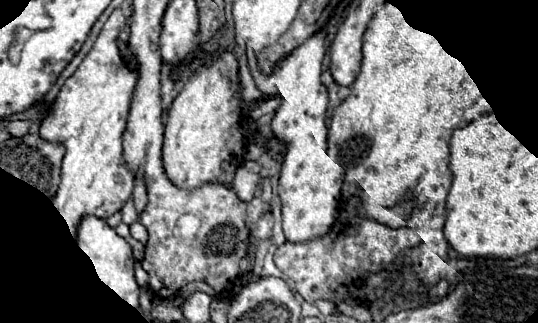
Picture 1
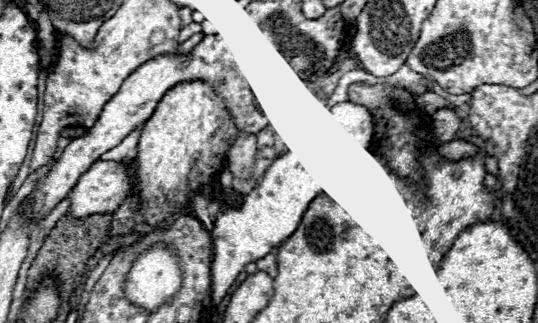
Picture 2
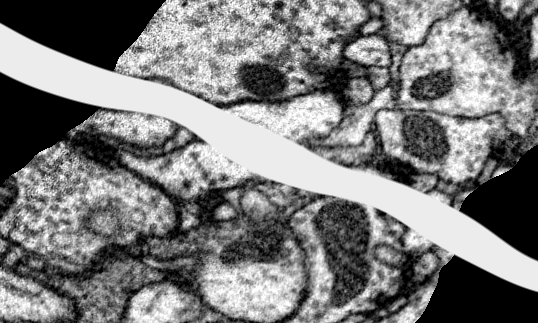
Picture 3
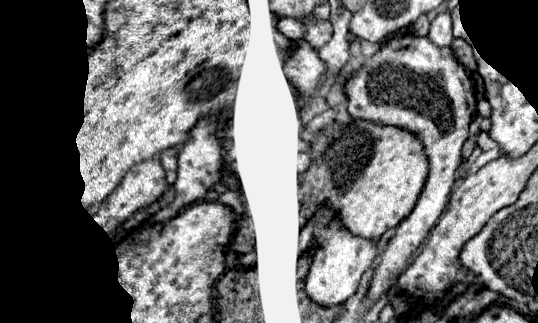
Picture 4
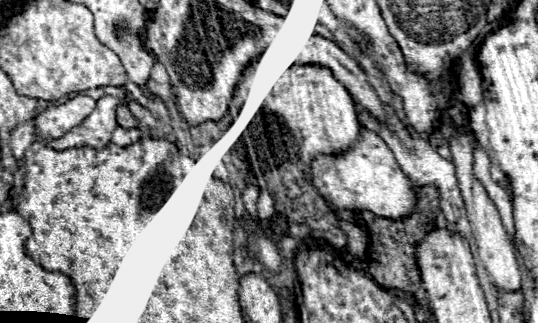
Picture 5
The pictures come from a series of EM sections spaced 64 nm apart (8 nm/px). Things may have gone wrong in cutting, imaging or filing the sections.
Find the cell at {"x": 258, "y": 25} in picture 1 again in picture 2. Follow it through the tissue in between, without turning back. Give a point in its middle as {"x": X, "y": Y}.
{"x": 153, "y": 279}

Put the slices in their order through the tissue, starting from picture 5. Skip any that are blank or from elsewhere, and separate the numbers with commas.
5, 4, 3, 2, 1

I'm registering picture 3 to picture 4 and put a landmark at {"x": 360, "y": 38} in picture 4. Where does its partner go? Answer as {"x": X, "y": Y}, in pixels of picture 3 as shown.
{"x": 377, "y": 131}

